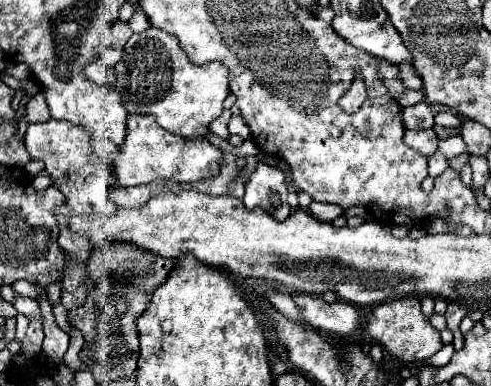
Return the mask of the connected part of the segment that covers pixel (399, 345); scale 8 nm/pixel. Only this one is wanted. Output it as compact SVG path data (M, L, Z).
M398 298L398 300L388 300L384 304L378 304L366 316L364 328L374 342L382 344L390 354L398 356L404 362L426 362L442 348L440 332L432 328L428 318L424 318L418 298Z

